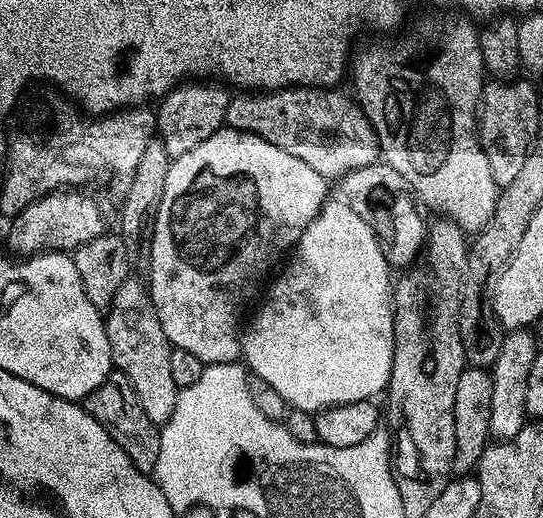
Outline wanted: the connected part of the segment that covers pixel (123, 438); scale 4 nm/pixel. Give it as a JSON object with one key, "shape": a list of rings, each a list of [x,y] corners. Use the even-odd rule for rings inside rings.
{"shape":[[[112,370],[108,377],[99,385],[99,389],[91,392],[83,401],[83,406],[107,433],[122,447],[131,457],[131,461],[146,473],[156,472],[159,461],[159,447],[161,445],[161,433],[158,424],[143,413],[143,405],[139,405],[139,397],[135,397],[135,389],[131,381],[119,370]]]}

